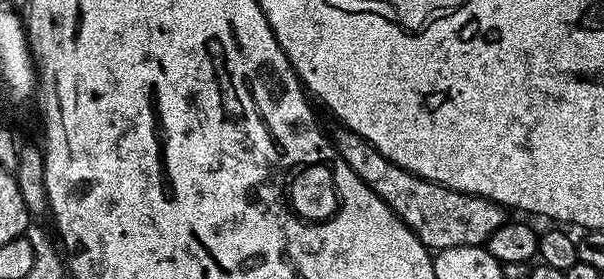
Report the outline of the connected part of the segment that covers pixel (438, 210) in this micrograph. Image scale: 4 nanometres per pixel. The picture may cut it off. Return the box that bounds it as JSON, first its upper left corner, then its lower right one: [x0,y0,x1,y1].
[331,128,507,251]

